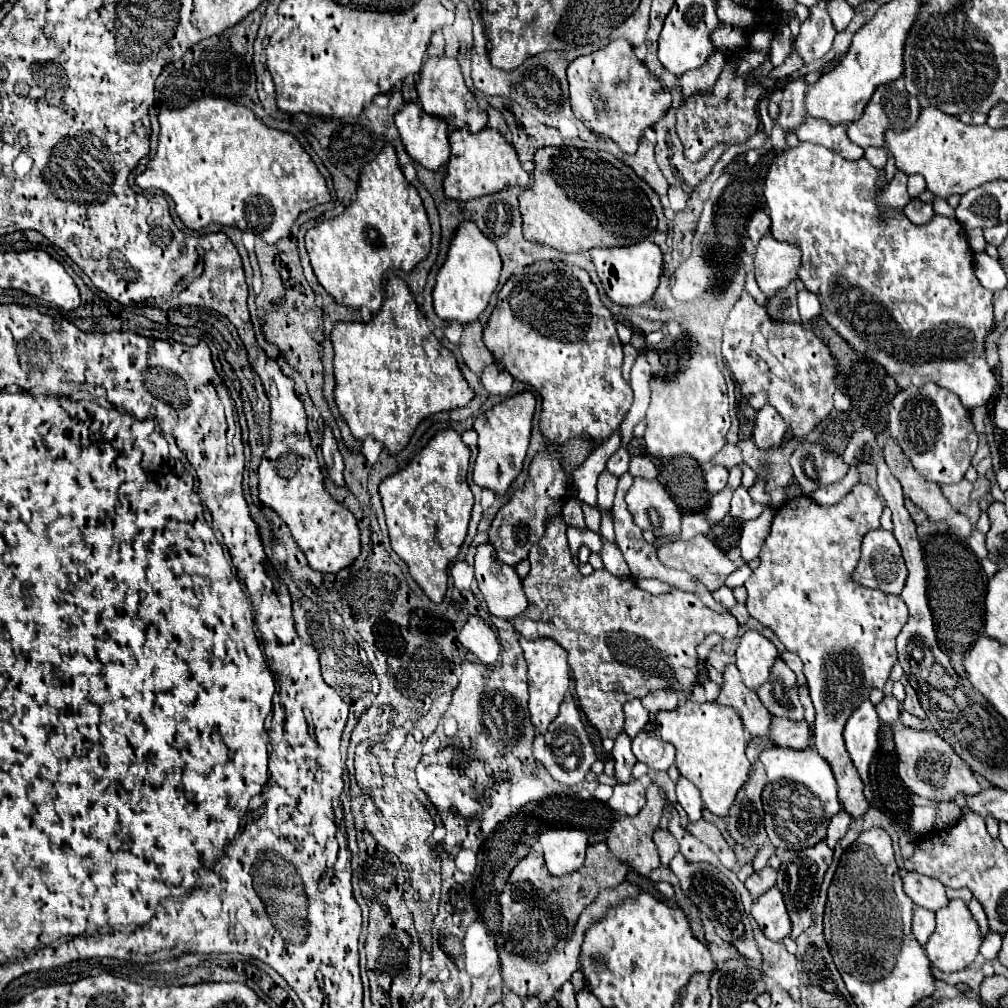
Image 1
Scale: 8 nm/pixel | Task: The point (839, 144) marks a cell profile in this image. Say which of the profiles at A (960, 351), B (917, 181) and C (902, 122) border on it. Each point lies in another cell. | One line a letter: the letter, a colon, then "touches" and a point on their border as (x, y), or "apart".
A: touches (832, 150)
B: apart
C: touches (851, 140)

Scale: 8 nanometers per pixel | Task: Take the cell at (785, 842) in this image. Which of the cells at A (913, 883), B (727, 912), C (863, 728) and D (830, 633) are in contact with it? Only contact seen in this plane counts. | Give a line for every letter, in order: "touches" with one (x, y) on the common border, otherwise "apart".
A: apart
B: apart
C: apart
D: touches (833, 775)

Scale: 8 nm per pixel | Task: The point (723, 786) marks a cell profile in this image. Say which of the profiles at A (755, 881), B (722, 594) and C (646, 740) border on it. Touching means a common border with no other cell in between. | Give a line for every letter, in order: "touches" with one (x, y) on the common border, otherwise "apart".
A: apart
B: apart
C: touches (668, 742)

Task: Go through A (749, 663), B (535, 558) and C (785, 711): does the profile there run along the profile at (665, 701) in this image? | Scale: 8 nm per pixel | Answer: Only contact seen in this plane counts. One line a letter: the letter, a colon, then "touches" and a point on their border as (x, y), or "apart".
A: apart
B: touches (661, 688)
C: apart

